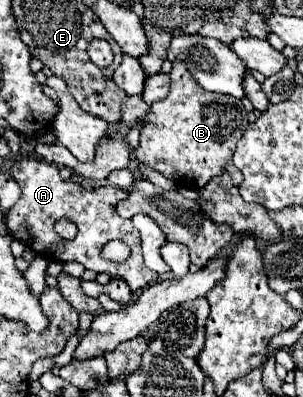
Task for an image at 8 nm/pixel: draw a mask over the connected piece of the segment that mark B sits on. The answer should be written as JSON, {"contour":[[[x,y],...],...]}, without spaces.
{"contour":[[[173,63],[169,75],[171,91],[163,101],[151,105],[147,123],[141,129],[139,147],[133,151],[135,159],[161,171],[181,187],[197,189],[223,173],[229,173],[233,183],[239,187],[243,175],[233,165],[233,153],[249,123],[243,103],[223,93],[205,91],[189,75],[183,63]]]}

